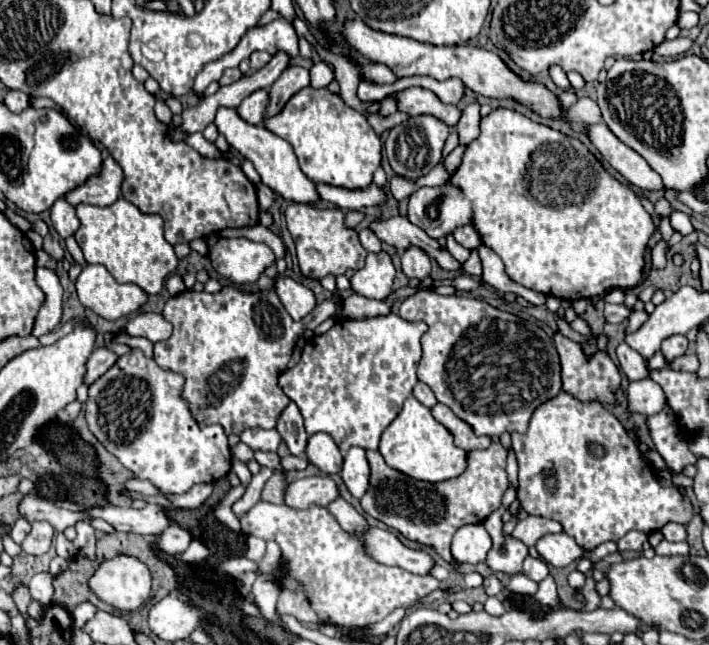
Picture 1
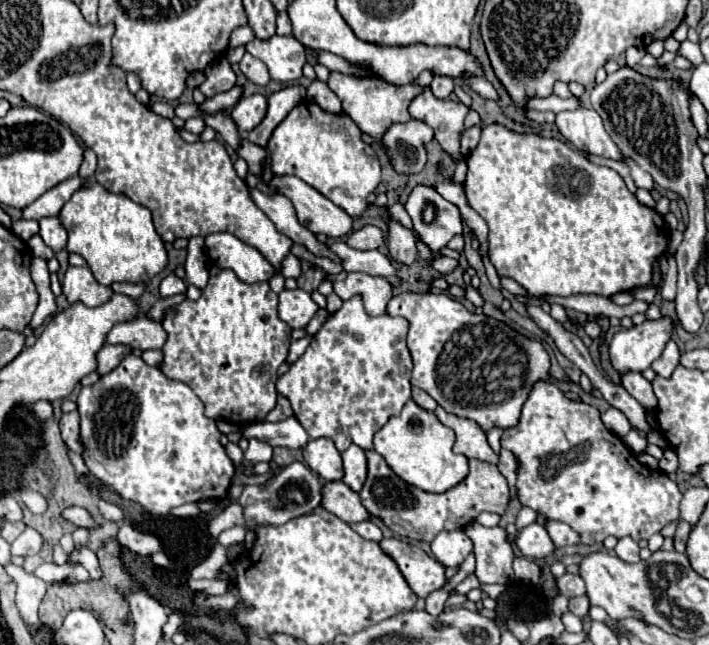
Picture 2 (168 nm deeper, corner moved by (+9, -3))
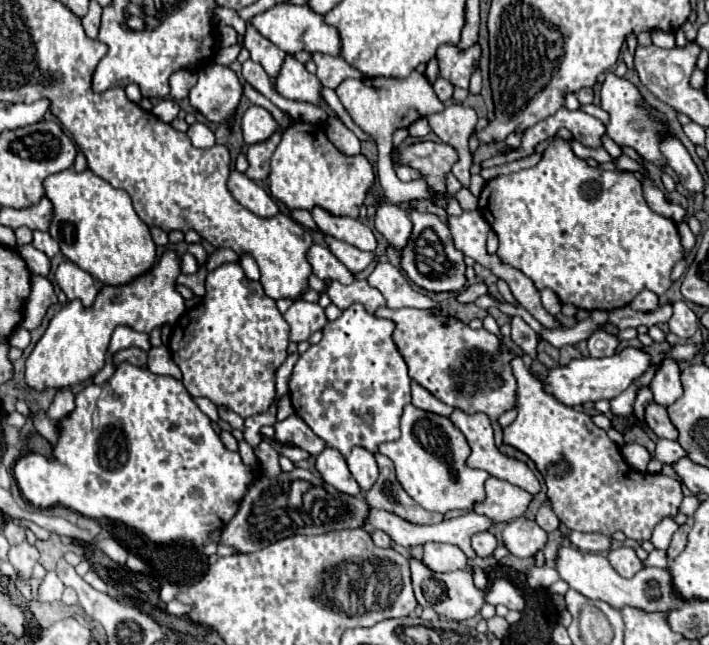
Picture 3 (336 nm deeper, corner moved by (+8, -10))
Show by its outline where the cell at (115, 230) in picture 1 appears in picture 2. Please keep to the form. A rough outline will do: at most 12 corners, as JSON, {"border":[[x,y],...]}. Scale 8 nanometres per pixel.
{"border":[[87,180],[59,212],[99,284],[167,264],[151,212]]}

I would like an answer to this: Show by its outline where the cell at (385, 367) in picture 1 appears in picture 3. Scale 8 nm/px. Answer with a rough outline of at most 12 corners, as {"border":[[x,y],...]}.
{"border":[[360,303],[294,365],[296,415],[344,457],[400,435],[394,321]]}

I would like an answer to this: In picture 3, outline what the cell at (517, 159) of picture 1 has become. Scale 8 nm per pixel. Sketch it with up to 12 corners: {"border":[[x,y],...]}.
{"border":[[564,139],[486,181],[502,263],[578,309],[664,295],[676,223]]}

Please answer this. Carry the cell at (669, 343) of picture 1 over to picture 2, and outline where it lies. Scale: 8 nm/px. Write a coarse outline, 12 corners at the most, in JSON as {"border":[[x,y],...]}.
{"border":[[673,340],[667,342],[663,354],[651,368],[669,378],[679,366],[679,348]]}

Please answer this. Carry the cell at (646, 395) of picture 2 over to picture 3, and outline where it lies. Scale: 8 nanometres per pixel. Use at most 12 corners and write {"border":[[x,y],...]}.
{"border":[[650,401],[646,425],[664,439],[676,439],[666,407]]}

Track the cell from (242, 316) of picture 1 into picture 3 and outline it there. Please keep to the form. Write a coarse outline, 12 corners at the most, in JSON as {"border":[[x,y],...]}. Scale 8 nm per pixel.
{"border":[[238,263],[172,325],[192,397],[240,417],[276,397],[290,327]]}

